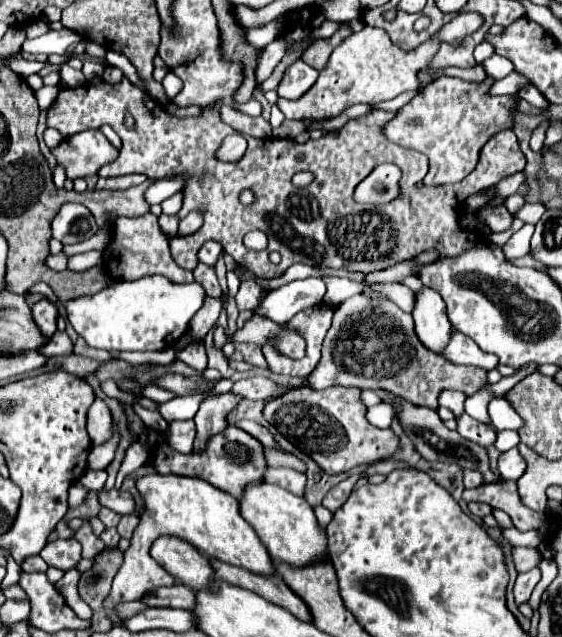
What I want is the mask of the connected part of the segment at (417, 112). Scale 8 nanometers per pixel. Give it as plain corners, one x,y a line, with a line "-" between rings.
439,77
431,85
427,85
423,91
419,91
405,107
399,109
397,117
387,123
385,135
393,143
419,149
421,153
429,157
431,163
429,163
429,173
425,175
425,185
449,185
449,183
461,181
465,175
469,175
475,169
479,151
487,143
487,139
491,139
495,133
503,129
513,127
511,113
515,109
515,101
507,95
491,97
487,93
491,83
493,83
491,79
485,79
483,83
469,83
469,81
455,79
455,77

